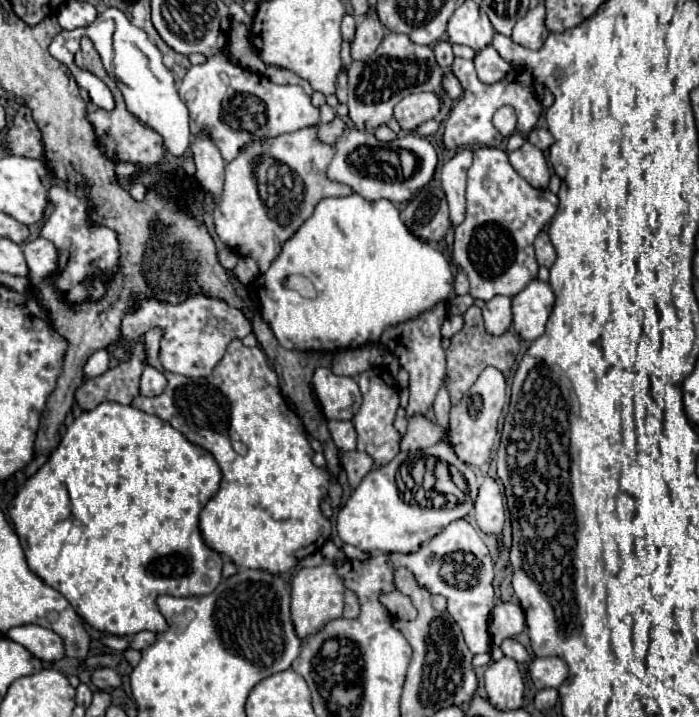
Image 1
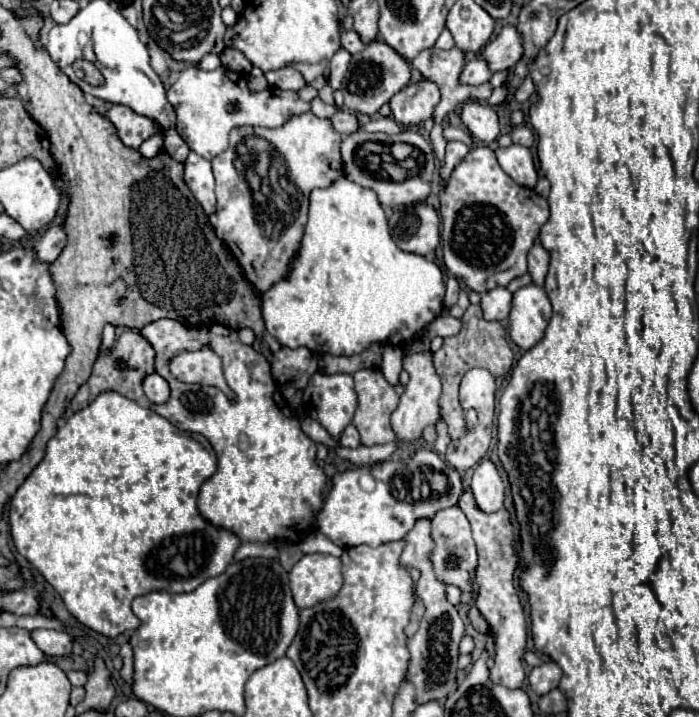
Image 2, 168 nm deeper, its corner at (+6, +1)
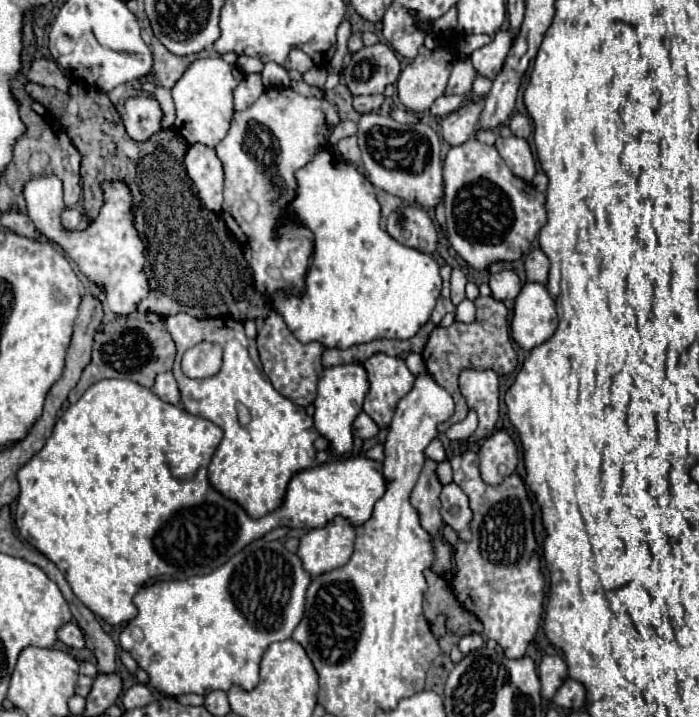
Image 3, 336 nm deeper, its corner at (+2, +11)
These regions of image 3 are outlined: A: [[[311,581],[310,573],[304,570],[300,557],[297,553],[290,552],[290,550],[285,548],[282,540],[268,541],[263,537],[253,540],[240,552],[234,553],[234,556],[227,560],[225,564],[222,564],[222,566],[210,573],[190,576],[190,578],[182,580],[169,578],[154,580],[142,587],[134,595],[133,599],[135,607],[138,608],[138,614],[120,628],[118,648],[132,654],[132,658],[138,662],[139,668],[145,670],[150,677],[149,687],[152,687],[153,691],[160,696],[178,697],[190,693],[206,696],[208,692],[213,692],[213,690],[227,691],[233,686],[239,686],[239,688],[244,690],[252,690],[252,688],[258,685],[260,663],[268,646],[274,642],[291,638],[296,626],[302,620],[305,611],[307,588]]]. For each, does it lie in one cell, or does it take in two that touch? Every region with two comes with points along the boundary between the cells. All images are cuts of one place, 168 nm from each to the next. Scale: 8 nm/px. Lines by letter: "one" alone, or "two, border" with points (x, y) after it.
A: one

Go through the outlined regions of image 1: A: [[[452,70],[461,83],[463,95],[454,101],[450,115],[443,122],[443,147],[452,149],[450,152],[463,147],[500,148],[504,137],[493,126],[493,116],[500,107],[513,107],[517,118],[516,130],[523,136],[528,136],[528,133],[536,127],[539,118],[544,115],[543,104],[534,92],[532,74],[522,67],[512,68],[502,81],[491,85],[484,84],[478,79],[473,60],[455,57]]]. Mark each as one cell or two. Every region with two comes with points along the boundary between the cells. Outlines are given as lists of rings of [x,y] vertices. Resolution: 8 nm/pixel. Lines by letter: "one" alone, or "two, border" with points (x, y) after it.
A: one

